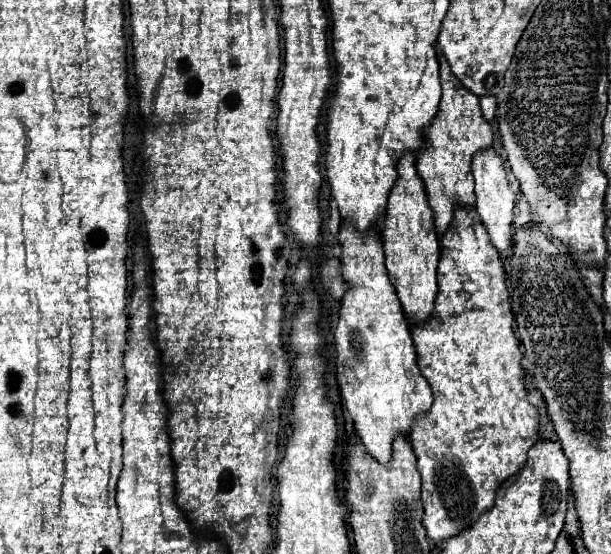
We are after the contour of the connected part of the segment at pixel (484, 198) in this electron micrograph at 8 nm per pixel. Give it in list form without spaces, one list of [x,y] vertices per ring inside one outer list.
[[[487,147],[487,149],[481,149],[473,155],[471,169],[473,169],[473,175],[475,175],[475,195],[477,195],[475,207],[477,207],[477,213],[481,215],[481,221],[487,227],[491,243],[497,247],[501,259],[507,261],[511,251],[513,251],[513,247],[511,247],[511,237],[515,233],[513,207],[515,207],[517,195],[507,185],[507,173],[505,173],[505,167],[503,167],[503,159],[495,153],[493,147]]]

